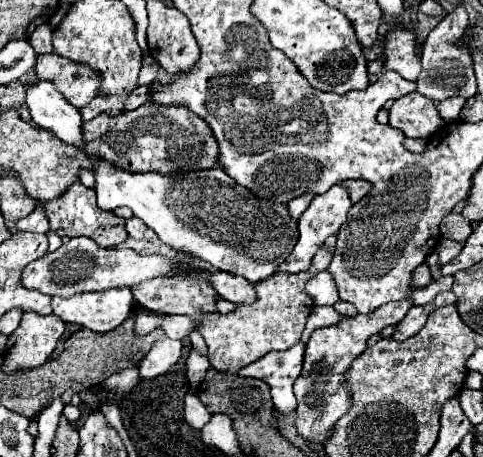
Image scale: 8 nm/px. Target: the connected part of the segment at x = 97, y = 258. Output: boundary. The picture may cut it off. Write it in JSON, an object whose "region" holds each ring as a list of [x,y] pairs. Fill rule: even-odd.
{"region":[[[75,237],[63,243],[55,253],[47,253],[23,271],[21,285],[45,295],[71,297],[83,291],[105,291],[113,287],[133,287],[161,275],[173,275],[173,259],[163,255],[137,255],[131,249],[103,249],[89,237]]]}

